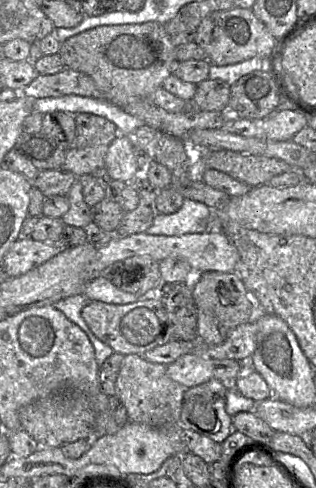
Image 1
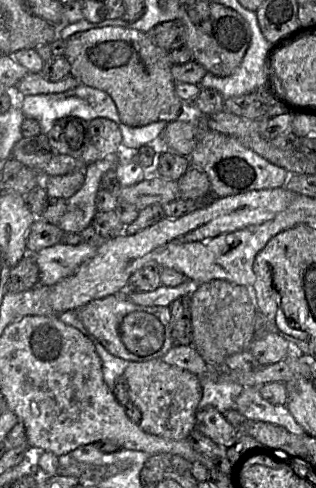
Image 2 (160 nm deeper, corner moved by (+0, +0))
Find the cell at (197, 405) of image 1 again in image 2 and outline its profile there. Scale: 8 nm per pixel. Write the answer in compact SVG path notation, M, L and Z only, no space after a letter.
M205 407L196 412L195 429L209 437L223 449L236 443L241 431L234 428L214 407Z

